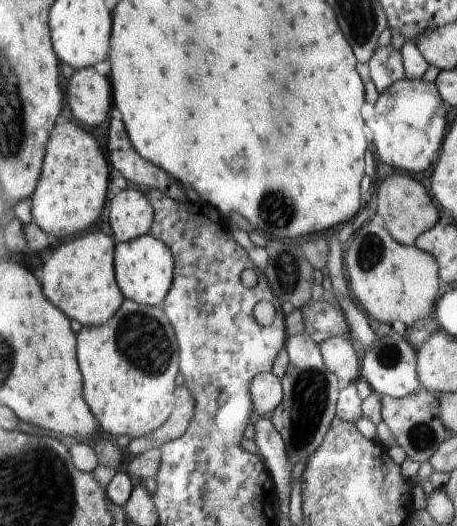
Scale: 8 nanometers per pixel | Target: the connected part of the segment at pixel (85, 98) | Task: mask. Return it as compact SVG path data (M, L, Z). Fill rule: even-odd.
M93 68L77 70L67 84L67 102L75 120L87 126L99 126L111 108L107 78L99 76Z

